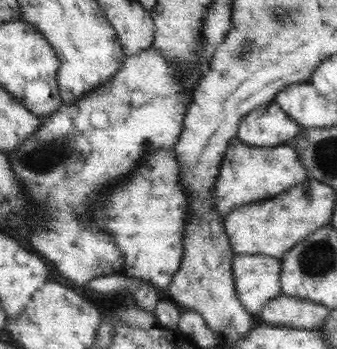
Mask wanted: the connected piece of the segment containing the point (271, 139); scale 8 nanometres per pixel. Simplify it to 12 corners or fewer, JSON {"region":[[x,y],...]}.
{"region":[[274,100],[248,112],[239,140],[283,145],[302,126]]}

